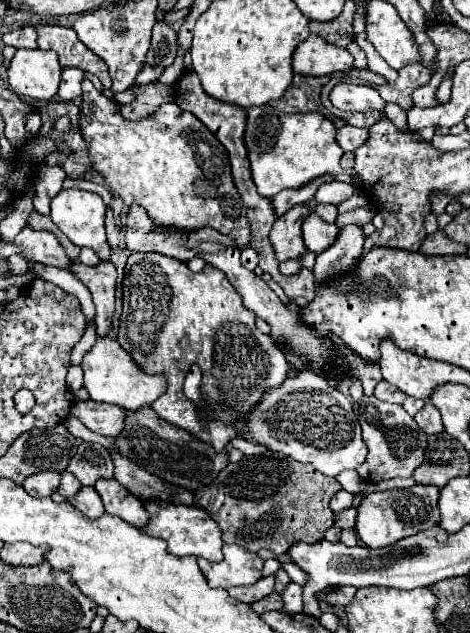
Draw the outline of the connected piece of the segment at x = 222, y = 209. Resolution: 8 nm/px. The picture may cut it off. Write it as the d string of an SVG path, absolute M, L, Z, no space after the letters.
M87 80L87 82L83 84L83 94L81 94L81 96L83 96L83 104L81 104L81 116L83 116L83 118L81 118L79 124L81 124L83 138L85 138L85 142L87 142L87 146L89 146L89 156L91 156L93 168L103 176L107 188L109 188L115 196L123 198L127 206L137 204L137 206L145 208L149 220L151 220L153 224L157 224L157 226L173 226L173 228L179 230L179 232L195 232L195 230L199 230L199 228L209 226L209 228L219 230L221 234L227 234L227 236L235 238L235 242L237 242L239 248L249 246L249 242L251 242L251 230L249 230L249 222L247 222L247 218L245 218L245 206L243 206L243 202L241 202L241 196L239 196L237 186L235 186L233 176L231 176L231 164L229 164L229 158L227 158L227 150L225 150L223 144L205 128L205 124L201 124L193 114L183 112L175 102L163 104L153 116L149 116L149 118L145 118L145 120L129 122L129 120L125 120L125 118L119 114L119 110L117 110L115 106L111 106L111 98L107 98L103 92L99 92L99 90L93 86L91 80Z

